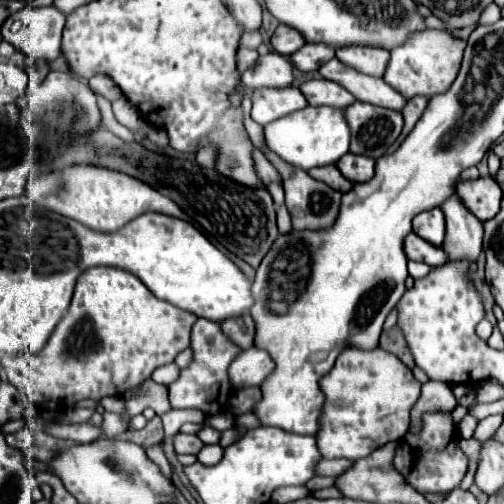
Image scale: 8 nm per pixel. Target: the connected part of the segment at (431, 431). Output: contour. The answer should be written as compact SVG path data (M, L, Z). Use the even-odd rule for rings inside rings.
M427 413L423 417L423 431L419 435L405 435L395 455L395 467L399 467L399 473L403 473L411 487L421 493L449 493L459 487L467 471L467 457L457 449L459 437L455 437L453 431L455 427L451 425L449 413Z

